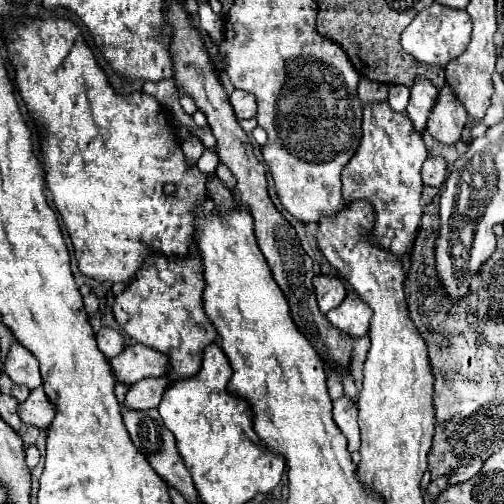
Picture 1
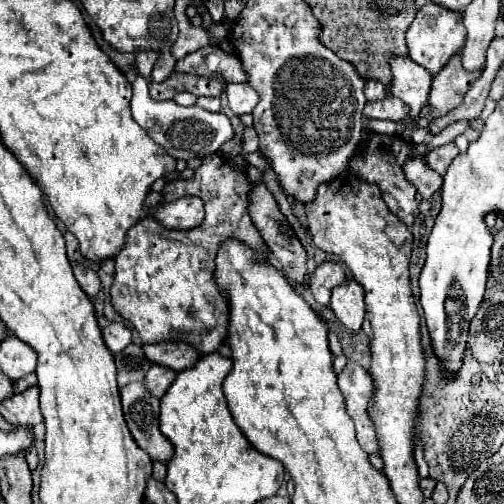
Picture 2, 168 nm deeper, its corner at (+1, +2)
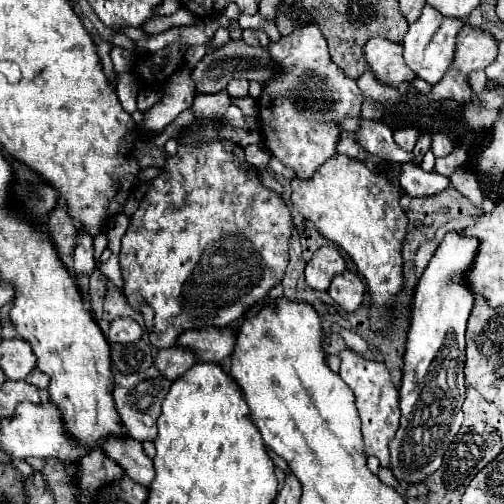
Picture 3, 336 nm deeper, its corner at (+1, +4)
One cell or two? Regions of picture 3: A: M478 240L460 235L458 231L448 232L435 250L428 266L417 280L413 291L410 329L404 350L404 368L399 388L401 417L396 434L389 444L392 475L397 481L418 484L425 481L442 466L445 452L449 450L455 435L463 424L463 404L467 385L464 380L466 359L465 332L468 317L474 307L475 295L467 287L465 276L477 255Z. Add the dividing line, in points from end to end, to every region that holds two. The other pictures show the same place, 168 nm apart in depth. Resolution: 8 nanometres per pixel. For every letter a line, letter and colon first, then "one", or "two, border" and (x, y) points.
A: one

